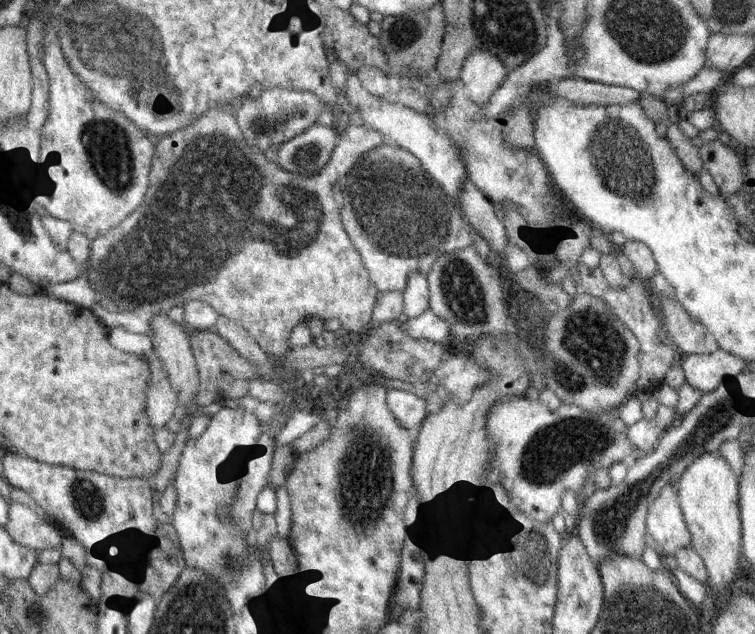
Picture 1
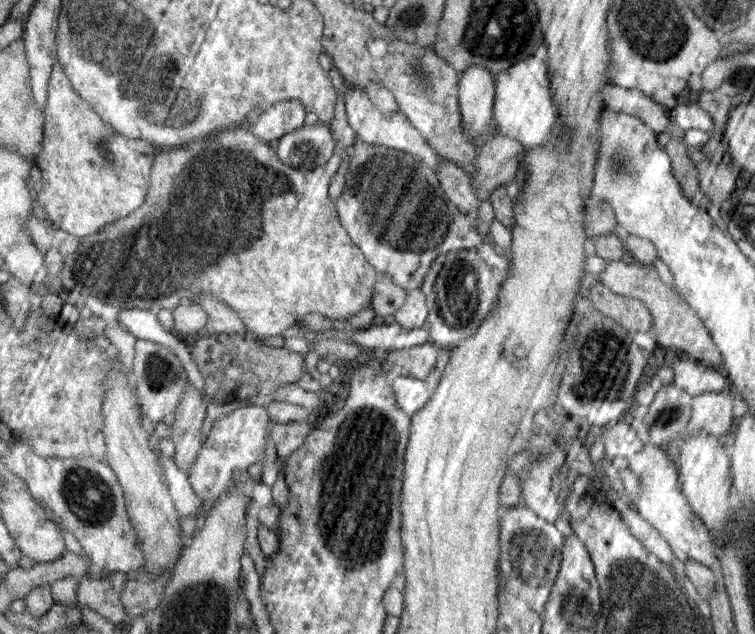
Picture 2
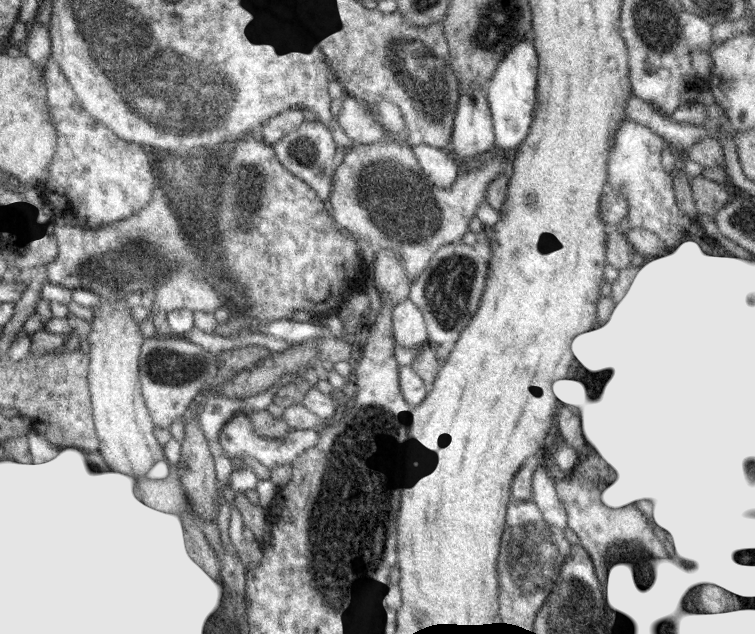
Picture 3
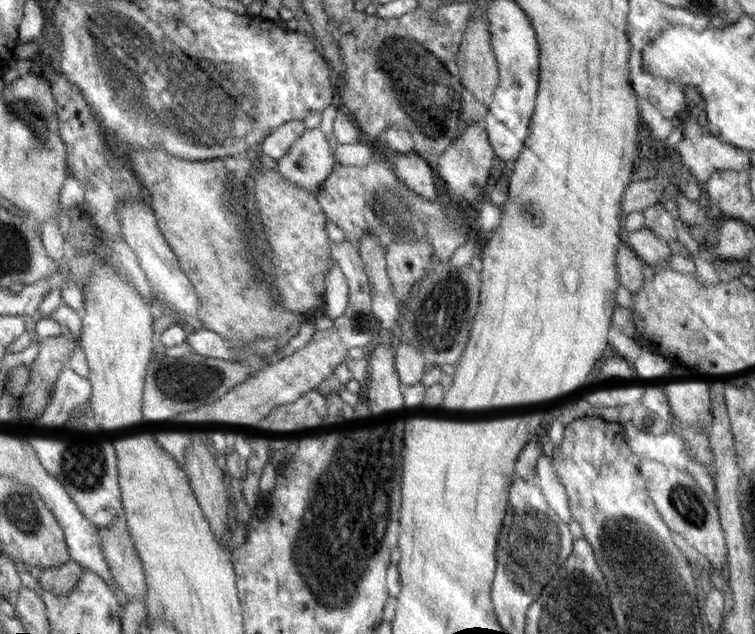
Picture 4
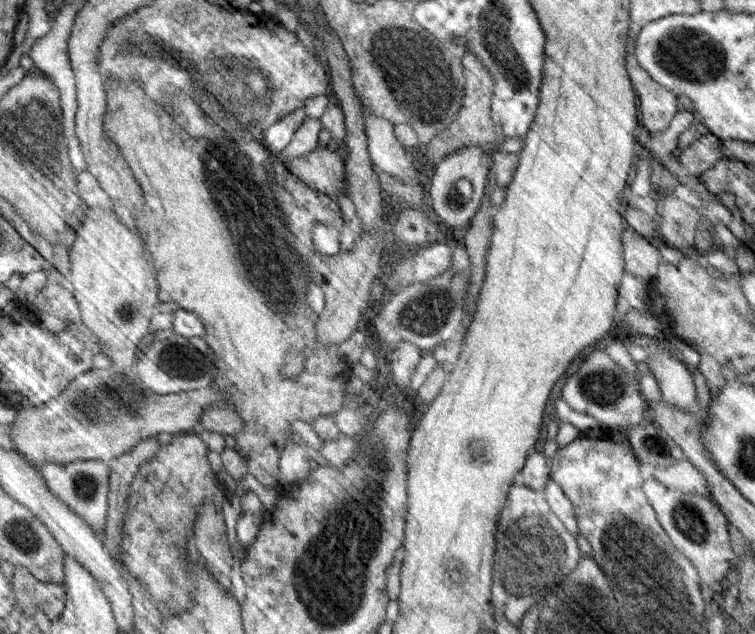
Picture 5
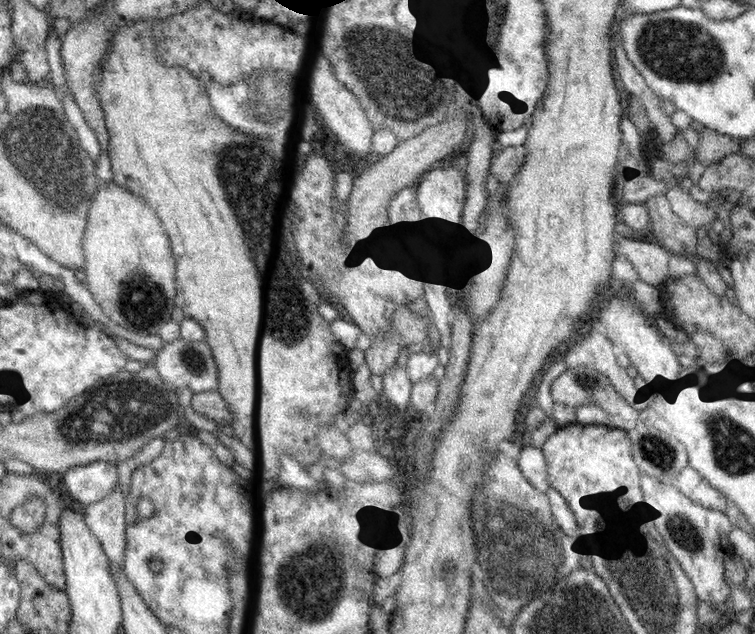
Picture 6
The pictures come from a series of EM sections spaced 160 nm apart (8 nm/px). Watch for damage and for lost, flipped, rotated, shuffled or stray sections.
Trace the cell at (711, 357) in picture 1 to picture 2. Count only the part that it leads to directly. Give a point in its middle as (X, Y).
(696, 378)

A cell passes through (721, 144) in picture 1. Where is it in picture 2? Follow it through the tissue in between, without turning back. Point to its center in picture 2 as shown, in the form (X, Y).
(718, 181)

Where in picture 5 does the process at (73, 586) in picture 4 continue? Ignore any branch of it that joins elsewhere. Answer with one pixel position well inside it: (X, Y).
(34, 596)

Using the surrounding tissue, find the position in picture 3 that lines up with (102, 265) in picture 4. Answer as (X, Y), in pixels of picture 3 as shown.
(101, 251)

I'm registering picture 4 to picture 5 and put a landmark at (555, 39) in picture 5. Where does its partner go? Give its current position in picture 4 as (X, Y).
(556, 48)

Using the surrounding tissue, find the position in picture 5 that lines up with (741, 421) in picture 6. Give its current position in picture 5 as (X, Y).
(746, 422)

